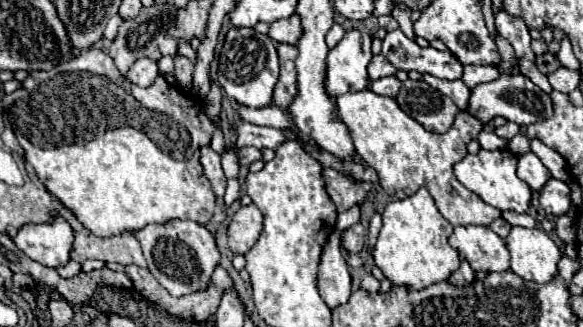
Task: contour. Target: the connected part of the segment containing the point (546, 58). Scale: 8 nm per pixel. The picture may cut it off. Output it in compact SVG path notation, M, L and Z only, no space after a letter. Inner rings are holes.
M544 54L544 56L536 56L536 66L538 66L538 70L540 70L542 74L550 74L550 72L554 72L560 64L558 64L558 60L556 60L552 54Z

